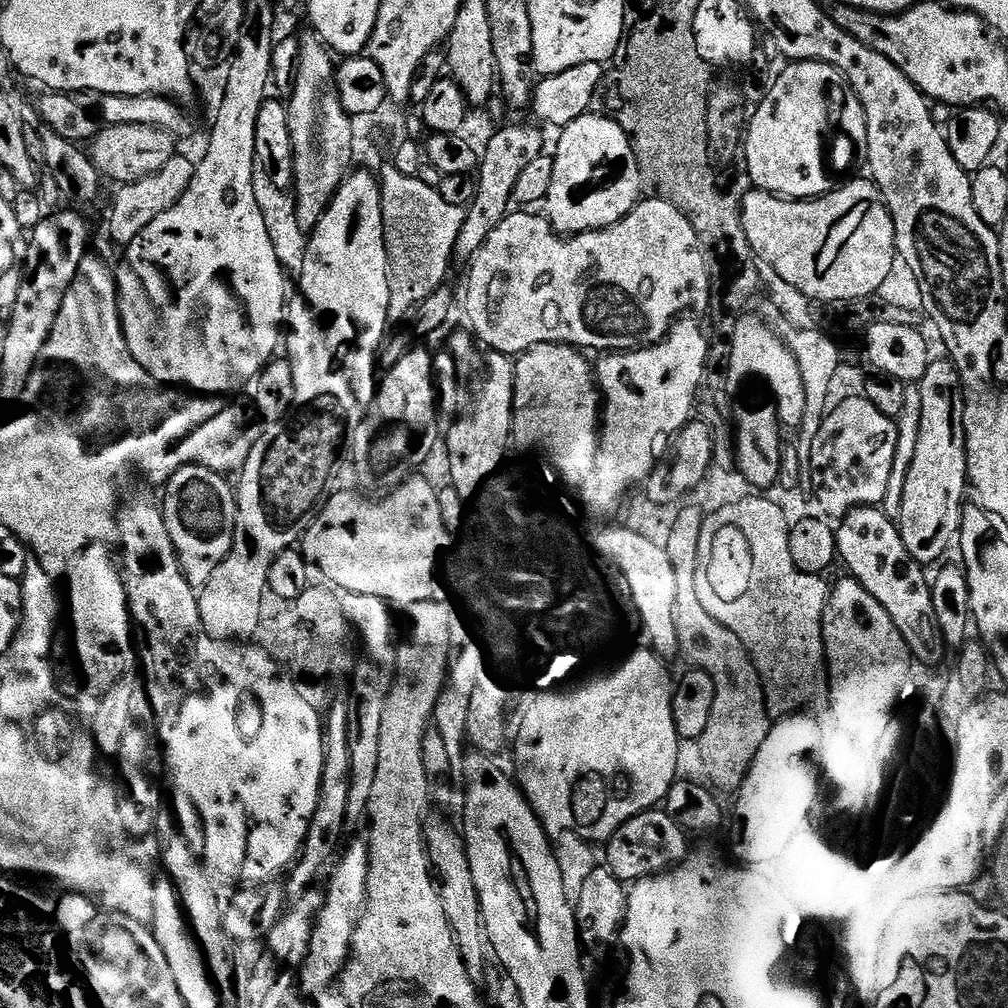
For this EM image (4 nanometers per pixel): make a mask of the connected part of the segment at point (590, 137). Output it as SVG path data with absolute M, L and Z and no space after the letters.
M585 114L570 122L559 133L560 141L554 150L554 168L552 182L546 199L546 218L552 227L561 234L593 232L596 228L605 228L618 222L627 212L632 211L641 199L642 181L638 162L634 158L632 144L622 130L622 126L611 115L592 116Z

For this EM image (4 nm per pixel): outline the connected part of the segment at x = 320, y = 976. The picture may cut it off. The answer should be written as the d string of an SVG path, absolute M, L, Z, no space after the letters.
M365 839L354 841L335 863L330 884L325 889L324 904L314 923L309 951L298 972L298 988L306 993L318 996L327 991L339 979L351 955L353 932L360 922L364 905L367 904L369 854Z

